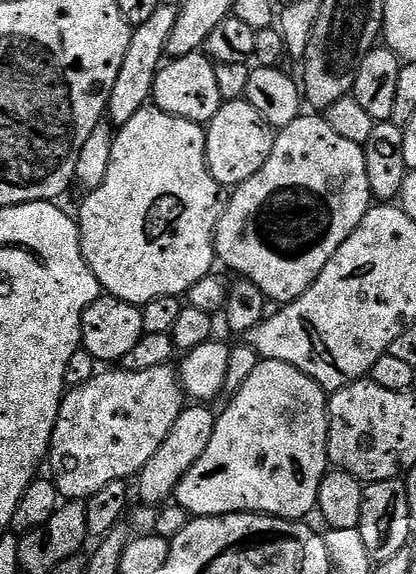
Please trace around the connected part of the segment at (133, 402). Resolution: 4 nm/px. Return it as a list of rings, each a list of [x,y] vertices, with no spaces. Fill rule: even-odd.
[[[172,365],[150,367],[150,371],[126,371],[112,367],[109,373],[92,377],[81,389],[69,388],[60,403],[60,414],[52,432],[47,464],[52,464],[50,480],[64,499],[87,499],[106,483],[128,481],[139,474],[142,466],[162,447],[166,435],[178,423],[178,415],[186,407],[186,394],[182,388],[179,372]]]

